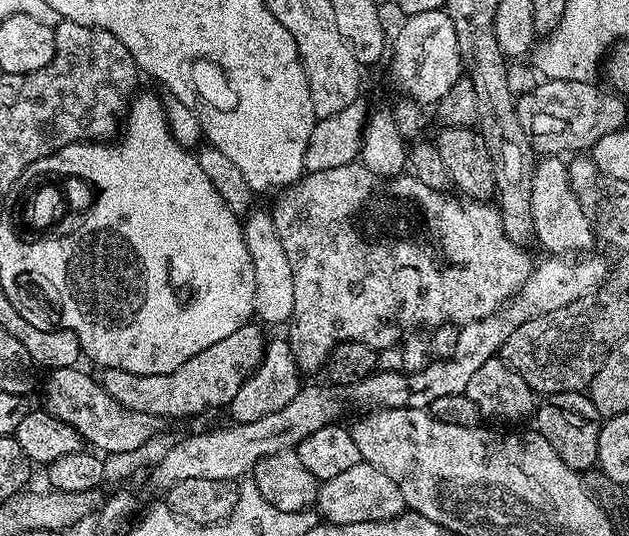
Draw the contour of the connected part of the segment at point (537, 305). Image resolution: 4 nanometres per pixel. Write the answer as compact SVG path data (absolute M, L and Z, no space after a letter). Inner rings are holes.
M585 254L572 264L569 258L545 258L536 265L535 271L515 295L505 301L496 314L464 325L457 333L455 354L448 358L437 358L417 372L383 372L374 371L362 380L356 381L353 396L361 404L369 404L370 409L379 408L424 408L428 409L435 398L443 398L446 394L459 394L467 390L467 382L471 382L475 370L483 366L483 362L494 359L501 348L527 322L536 316L547 314L551 310L559 310L559 306L567 306L576 300L582 300L590 292L597 291L609 279L610 265L605 265L601 256Z

